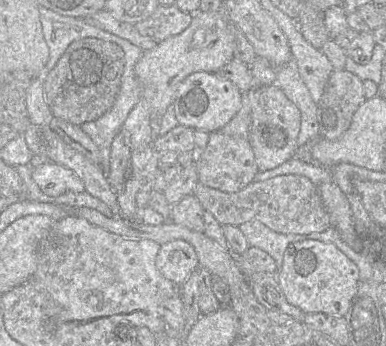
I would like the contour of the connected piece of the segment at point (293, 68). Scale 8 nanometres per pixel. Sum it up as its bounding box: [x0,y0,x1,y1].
[274,59,320,147]

